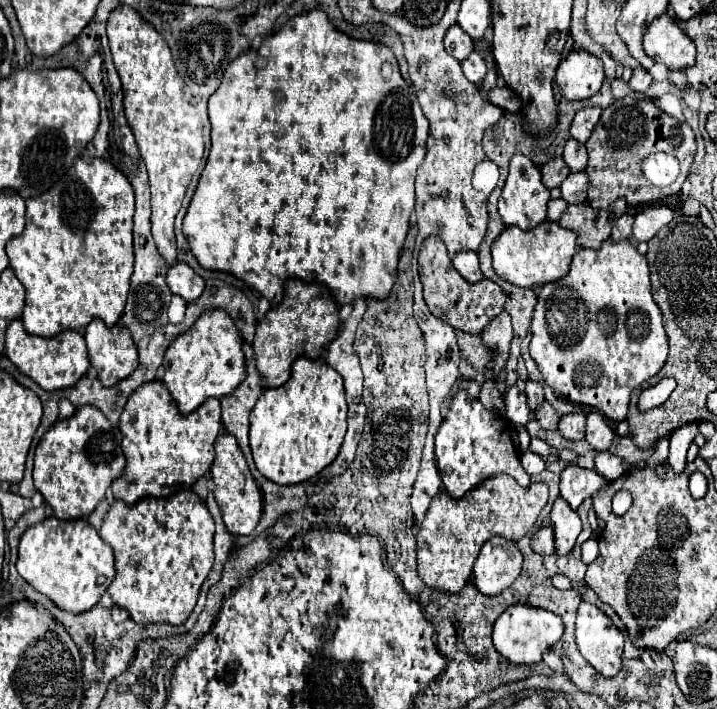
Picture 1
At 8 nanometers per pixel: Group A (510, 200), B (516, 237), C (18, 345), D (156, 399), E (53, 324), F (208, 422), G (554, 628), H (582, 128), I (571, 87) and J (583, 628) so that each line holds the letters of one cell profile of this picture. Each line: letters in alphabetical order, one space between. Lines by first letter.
A
B
C
D F
E
G
H
I
J

